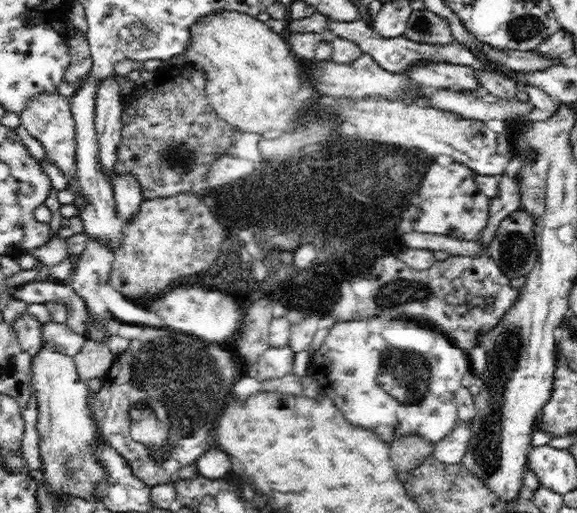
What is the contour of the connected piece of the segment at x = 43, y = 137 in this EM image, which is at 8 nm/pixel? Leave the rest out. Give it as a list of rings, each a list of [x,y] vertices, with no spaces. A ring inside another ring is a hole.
[[[48,91],[47,94],[37,94],[31,102],[27,104],[27,108],[18,114],[20,124],[27,129],[27,132],[36,138],[45,149],[46,160],[55,164],[65,176],[71,176],[68,187],[76,190],[77,197],[72,203],[79,211],[85,208],[85,195],[79,188],[76,173],[76,136],[74,115],[71,114],[70,101],[63,98],[58,91]]]

